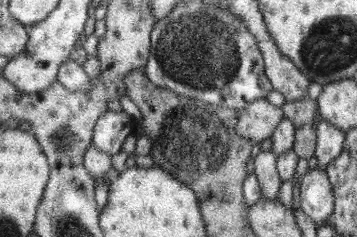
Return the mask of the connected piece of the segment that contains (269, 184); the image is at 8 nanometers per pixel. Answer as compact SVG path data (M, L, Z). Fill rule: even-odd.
M258 151L255 155L254 169L264 197L279 199L282 179L278 171L278 156L272 151Z

